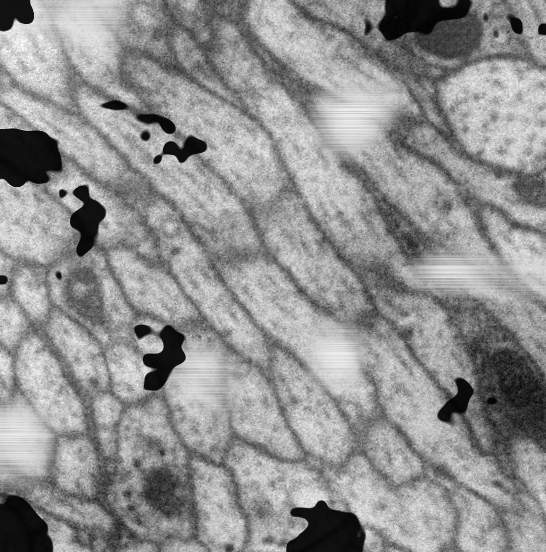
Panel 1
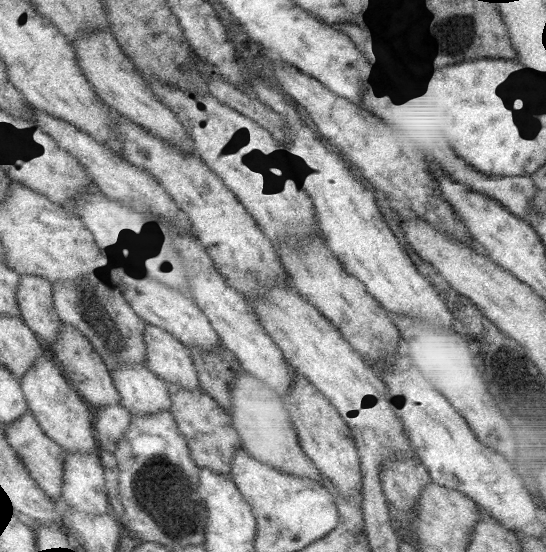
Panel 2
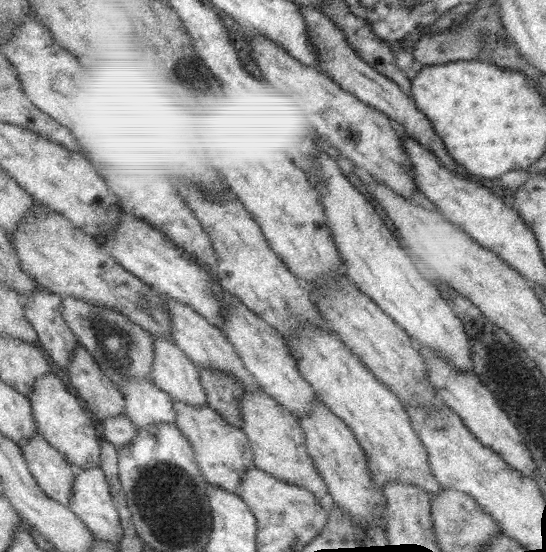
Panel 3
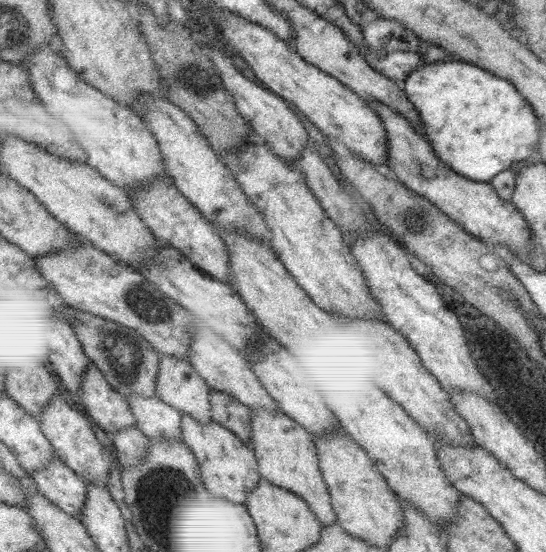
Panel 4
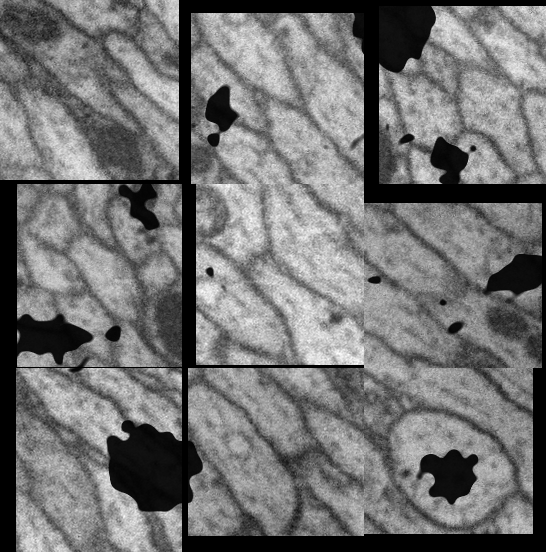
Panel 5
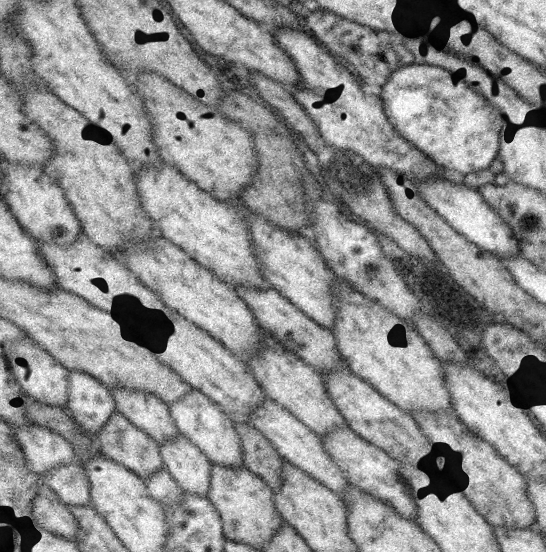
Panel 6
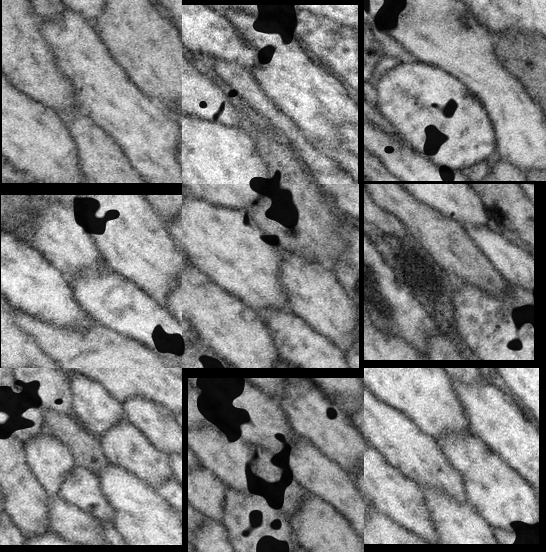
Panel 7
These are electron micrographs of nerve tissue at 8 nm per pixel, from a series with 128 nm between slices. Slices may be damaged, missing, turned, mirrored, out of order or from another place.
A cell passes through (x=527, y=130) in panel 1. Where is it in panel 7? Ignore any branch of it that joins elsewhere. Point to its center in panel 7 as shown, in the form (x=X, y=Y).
(x=434, y=113)

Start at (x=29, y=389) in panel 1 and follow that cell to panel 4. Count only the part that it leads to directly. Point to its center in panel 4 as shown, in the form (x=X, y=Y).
(x=73, y=435)

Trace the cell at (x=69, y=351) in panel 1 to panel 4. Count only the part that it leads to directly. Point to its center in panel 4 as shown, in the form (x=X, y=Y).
(x=110, y=411)

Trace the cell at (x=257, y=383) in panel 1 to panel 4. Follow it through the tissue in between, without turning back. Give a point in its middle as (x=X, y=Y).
(x=288, y=456)

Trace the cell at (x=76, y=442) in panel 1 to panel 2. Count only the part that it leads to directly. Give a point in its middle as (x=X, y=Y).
(x=85, y=485)

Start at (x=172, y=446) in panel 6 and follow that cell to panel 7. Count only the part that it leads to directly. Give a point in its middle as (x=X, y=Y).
(x=204, y=490)

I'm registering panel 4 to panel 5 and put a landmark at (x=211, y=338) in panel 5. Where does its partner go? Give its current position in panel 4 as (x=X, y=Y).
(x=16, y=157)

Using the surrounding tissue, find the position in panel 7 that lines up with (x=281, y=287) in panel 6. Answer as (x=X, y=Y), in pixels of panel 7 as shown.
(x=275, y=286)

